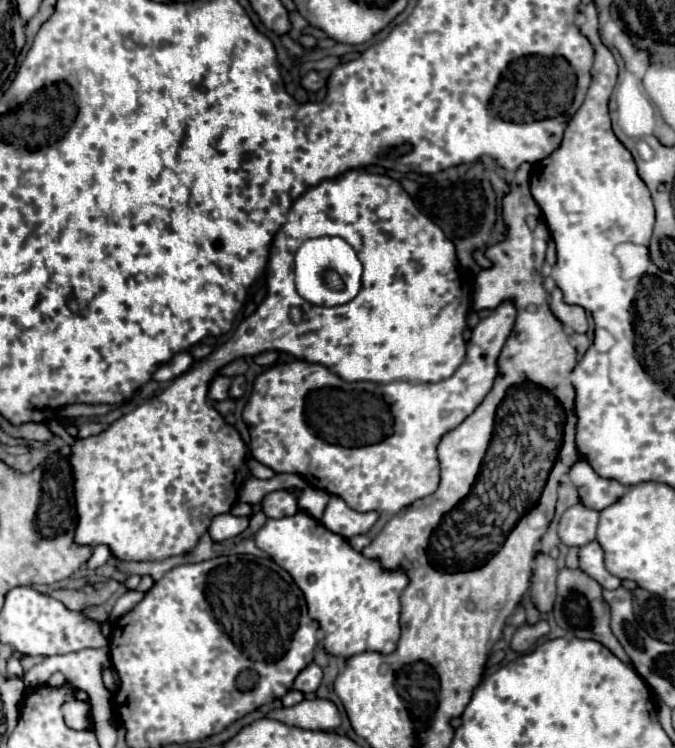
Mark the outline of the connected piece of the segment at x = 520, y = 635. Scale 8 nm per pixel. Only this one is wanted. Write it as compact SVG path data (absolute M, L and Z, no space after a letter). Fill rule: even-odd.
M540 620L538 624L522 624L514 636L512 636L512 642L510 642L510 648L514 652L526 652L540 636L548 634L548 622L546 620Z

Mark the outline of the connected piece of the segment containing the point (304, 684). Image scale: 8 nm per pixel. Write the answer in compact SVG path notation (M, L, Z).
M314 662L308 664L308 668L304 668L300 672L300 676L296 676L294 680L294 688L308 694L308 692L316 692L316 688L320 686L320 680L322 680L322 670L320 666L316 666Z

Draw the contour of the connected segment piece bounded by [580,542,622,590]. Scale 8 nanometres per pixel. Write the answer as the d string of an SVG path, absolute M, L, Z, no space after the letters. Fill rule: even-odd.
M590 542L586 546L580 548L580 568L592 576L602 588L606 590L614 590L618 588L622 582L612 576L606 568L604 568L604 562L602 562L602 548L598 546L598 542Z

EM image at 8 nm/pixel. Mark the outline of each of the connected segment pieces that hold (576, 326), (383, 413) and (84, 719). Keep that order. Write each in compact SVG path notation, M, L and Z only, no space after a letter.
M558 288L552 290L550 294L550 308L554 312L554 316L568 326L570 330L578 332L578 334L586 334L588 330L588 320L586 320L586 312L580 306L570 306L562 300L562 292Z
M502 302L492 314L480 320L470 336L466 360L460 368L446 380L436 384L416 384L416 382L346 382L326 366L308 364L304 360L294 360L292 364L270 366L256 376L252 394L244 406L242 418L250 432L248 452L254 460L272 468L276 474L294 472L300 474L312 488L324 490L332 496L340 496L352 510L358 512L380 512L396 514L404 506L418 498L430 496L438 488L440 462L436 456L438 442L444 434L456 428L482 398L490 392L492 382L498 374L498 354L514 326L516 308L512 302Z
M68 700L64 702L64 722L72 730L94 730L94 718L92 718L92 704L88 700Z

